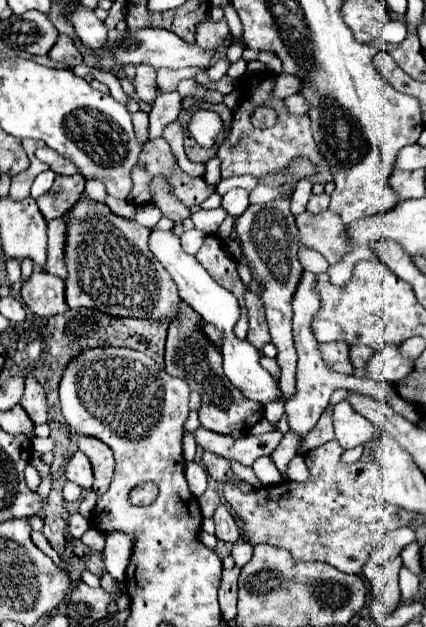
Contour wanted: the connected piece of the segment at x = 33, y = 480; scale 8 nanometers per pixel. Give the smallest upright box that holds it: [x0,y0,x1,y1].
[25,463,41,492]

